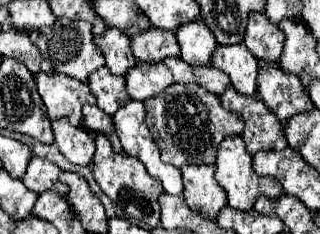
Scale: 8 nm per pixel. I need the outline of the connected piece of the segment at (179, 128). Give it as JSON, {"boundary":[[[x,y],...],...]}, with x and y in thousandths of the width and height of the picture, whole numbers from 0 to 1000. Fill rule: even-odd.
{"boundary":[[[541,355],[509,397],[453,432],[459,543],[497,611],[503,679],[541,714],[672,697],[684,611],[716,577],[753,577],[759,509],[734,474],[697,466],[684,415],[609,355]]]}

